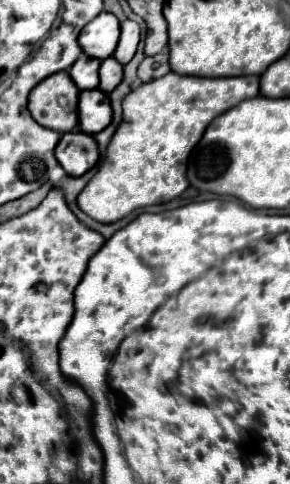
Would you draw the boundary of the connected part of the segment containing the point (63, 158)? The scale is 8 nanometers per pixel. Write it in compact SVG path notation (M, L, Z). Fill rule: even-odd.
M82 131L64 133L56 145L56 159L64 171L72 177L80 177L90 171L100 157L96 139Z

